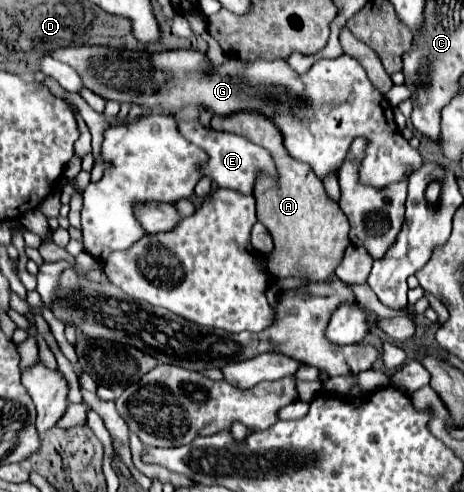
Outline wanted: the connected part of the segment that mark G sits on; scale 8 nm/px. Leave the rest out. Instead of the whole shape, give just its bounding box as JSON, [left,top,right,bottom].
[50,45,422,187]

